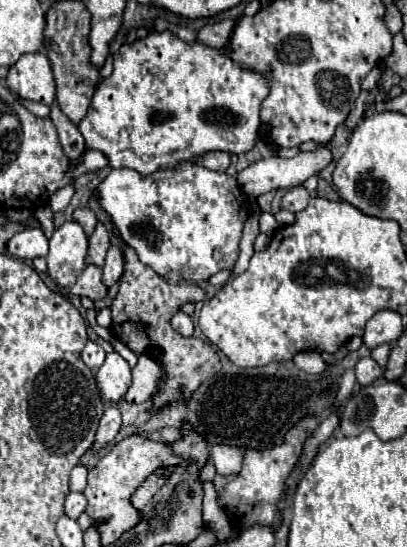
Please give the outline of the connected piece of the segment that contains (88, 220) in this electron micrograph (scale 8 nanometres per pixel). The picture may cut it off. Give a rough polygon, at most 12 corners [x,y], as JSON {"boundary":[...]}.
{"boundary":[[75,209],[73,219],[93,233],[97,217],[91,209]]}

